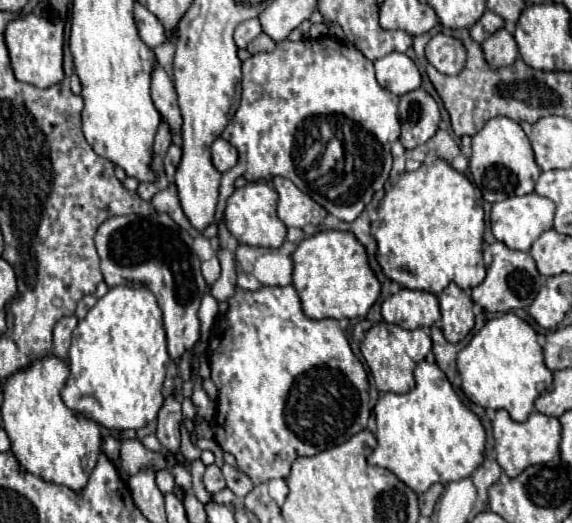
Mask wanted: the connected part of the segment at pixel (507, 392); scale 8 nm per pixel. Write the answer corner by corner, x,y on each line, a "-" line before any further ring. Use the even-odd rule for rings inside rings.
512,312
488,320
484,328
474,334
470,344
458,354
458,372
462,376
462,390
472,402
492,410
504,408
516,422
524,422
530,416
534,400
541,394
538,389
545,384
546,390
553,381
534,328

